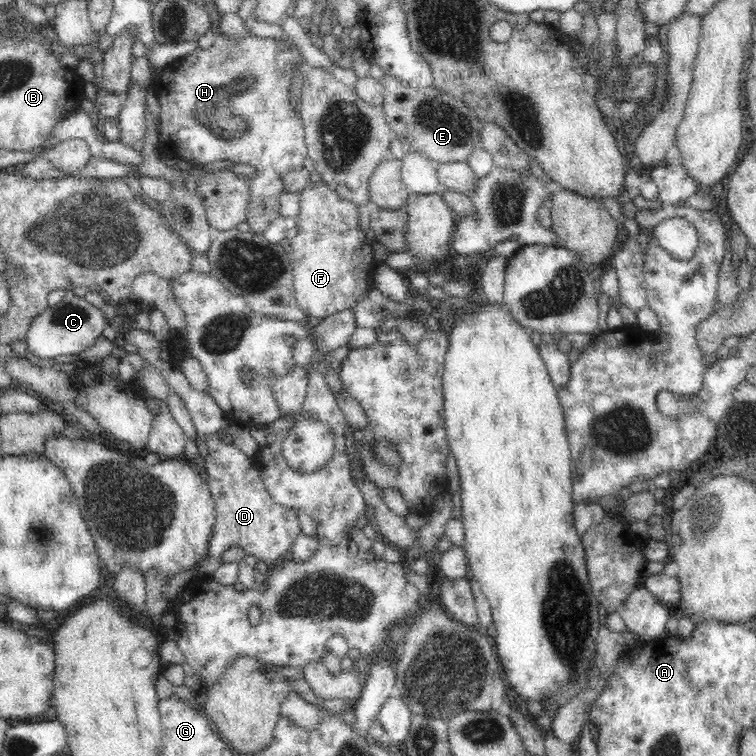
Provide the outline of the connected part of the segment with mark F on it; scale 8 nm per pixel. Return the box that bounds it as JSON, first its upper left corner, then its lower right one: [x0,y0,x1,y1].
[286,182,378,322]

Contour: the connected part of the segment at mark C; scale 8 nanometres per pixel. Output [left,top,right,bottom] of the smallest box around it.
[25,291,111,361]

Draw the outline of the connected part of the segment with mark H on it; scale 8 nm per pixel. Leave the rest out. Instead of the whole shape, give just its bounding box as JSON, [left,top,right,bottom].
[150,34,308,234]

